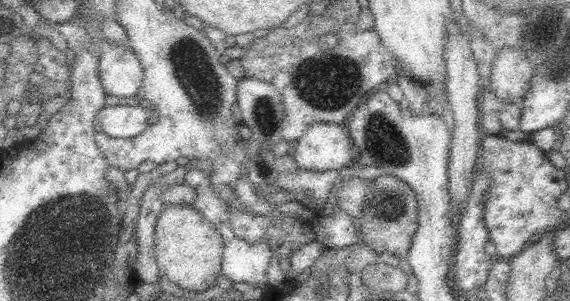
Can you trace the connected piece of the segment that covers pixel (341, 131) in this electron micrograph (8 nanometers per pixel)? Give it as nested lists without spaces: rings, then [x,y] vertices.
[[[313,123],[291,151],[296,167],[312,172],[343,169],[354,161],[352,139],[345,124]]]

